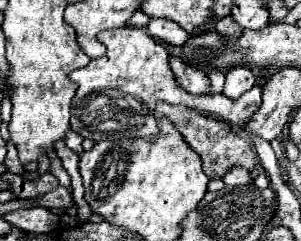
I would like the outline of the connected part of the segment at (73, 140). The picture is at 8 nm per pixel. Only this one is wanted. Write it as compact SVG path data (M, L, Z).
M70 130L66 135L66 145L78 155L81 155L83 152L83 148L81 146L83 141L82 136L80 134Z

